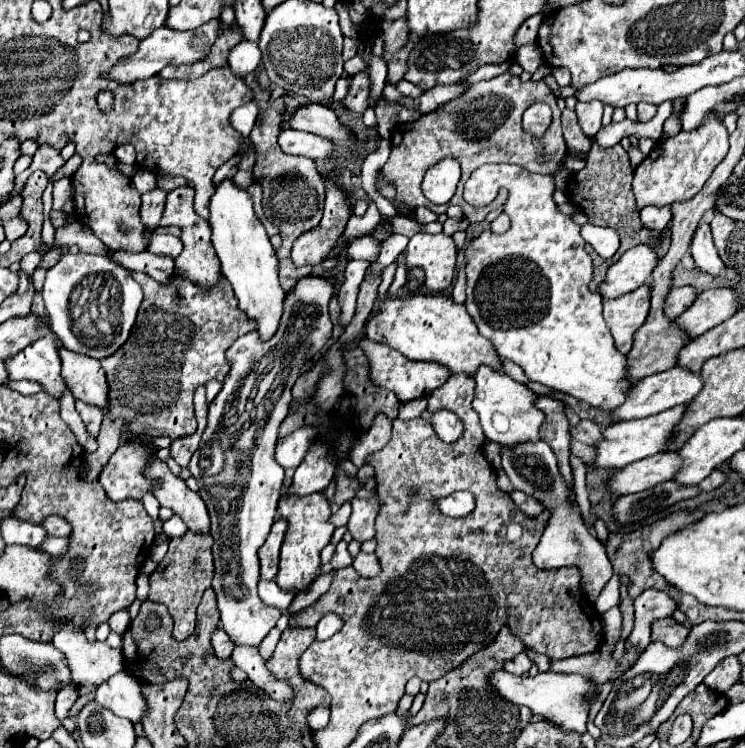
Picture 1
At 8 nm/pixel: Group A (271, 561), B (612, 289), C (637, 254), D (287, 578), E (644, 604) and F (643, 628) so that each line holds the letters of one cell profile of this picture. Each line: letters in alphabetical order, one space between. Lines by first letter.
A
B C
D
E F

